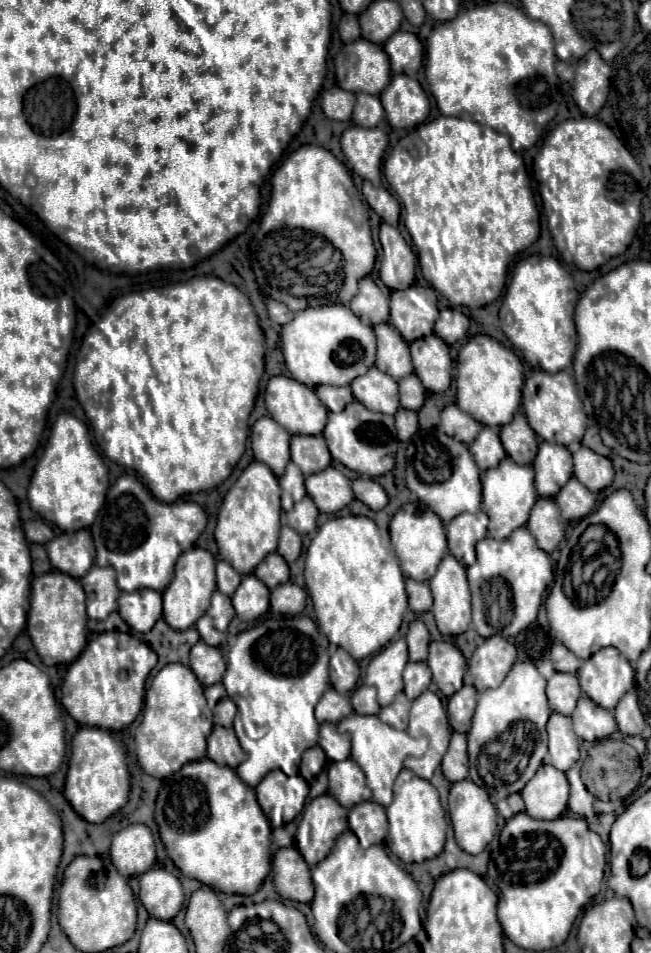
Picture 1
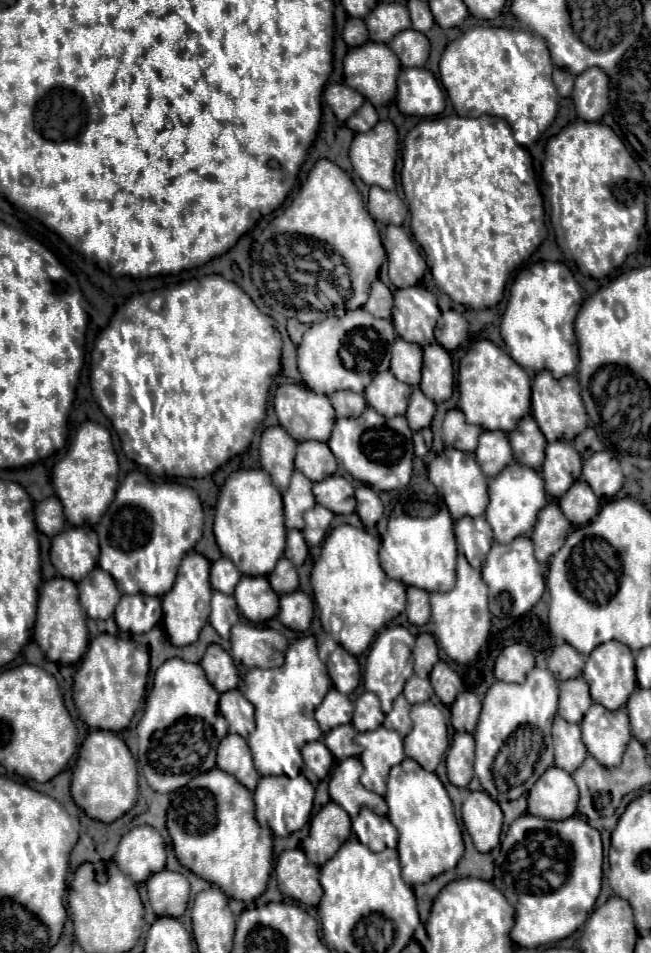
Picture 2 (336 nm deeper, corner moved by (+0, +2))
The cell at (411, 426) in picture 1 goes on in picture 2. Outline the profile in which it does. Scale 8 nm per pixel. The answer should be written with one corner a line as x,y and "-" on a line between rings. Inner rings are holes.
429,428
425,430
419,430
413,434
413,444
415,444
415,454
417,456
425,456
431,448
431,440
433,440
433,434

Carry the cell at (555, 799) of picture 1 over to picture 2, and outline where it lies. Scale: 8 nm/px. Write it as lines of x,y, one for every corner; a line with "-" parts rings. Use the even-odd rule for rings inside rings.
551,766
529,792
529,814
545,820
565,820
577,812
579,790
573,778

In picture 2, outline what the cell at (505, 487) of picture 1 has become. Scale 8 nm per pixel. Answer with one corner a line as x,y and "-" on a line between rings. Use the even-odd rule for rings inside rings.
509,464
497,478
489,480
489,506
485,512
487,522
493,528
493,536
499,544
509,544
519,536
529,536
533,532
533,522
537,520
537,512
547,506
547,496
543,488
543,478
537,470

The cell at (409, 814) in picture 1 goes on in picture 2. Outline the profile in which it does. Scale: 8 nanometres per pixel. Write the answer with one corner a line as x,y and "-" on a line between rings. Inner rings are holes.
405,758
389,772
385,800
389,804
387,816
399,832
397,852
401,858
403,880
407,884
425,884
457,866
465,852
463,836
453,812
453,802
435,772
427,772
413,762
413,758

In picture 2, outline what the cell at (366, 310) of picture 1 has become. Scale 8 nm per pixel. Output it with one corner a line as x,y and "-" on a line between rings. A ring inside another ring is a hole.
375,280
373,286
371,286
369,300
367,300
367,304
363,308
369,314
373,314
375,318
391,318
391,310
393,310
391,290
381,280

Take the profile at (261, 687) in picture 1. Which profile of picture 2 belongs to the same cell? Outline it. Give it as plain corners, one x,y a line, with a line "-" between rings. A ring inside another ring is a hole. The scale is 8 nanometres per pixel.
313,636
299,638
287,648
283,668
261,670
251,668
243,680
243,694
255,706
255,732
247,738
247,744
253,752
255,768
261,776
279,776
285,774
295,778
301,772
303,758
301,748
307,742
319,740
323,736
321,728
313,718
307,718
305,712
315,710
321,704
321,698
331,688
329,676
325,674
325,664
317,656
317,644

